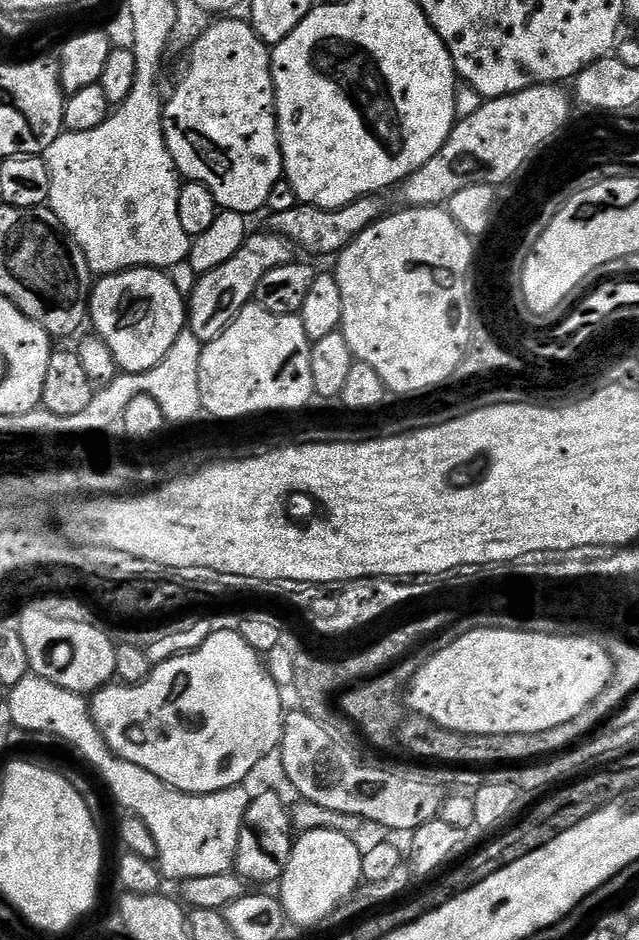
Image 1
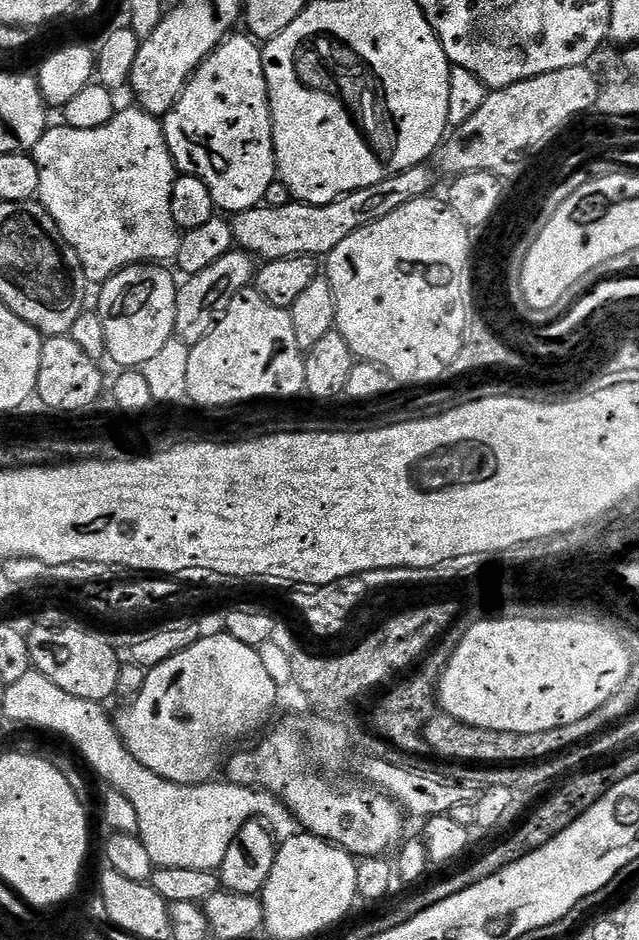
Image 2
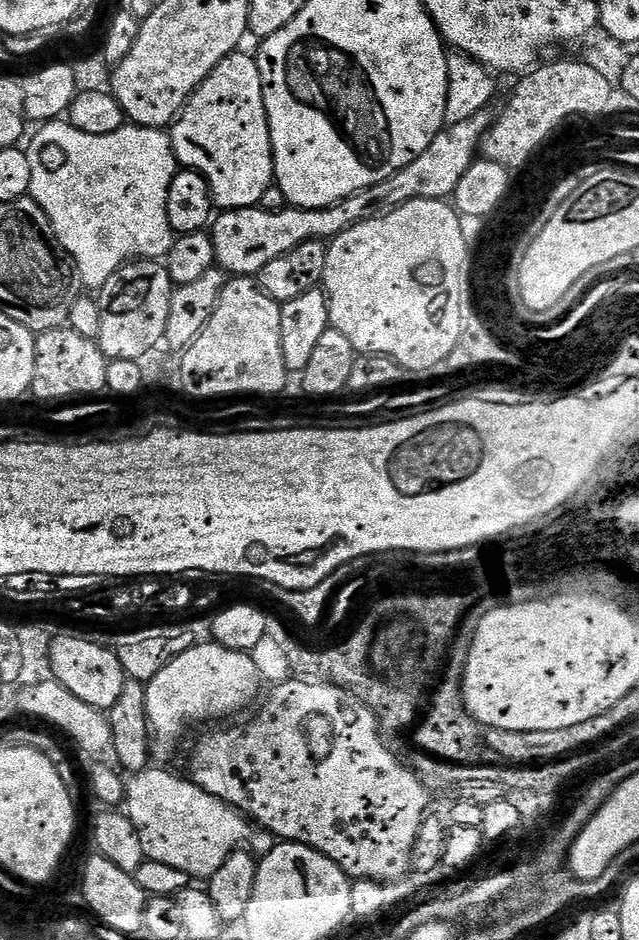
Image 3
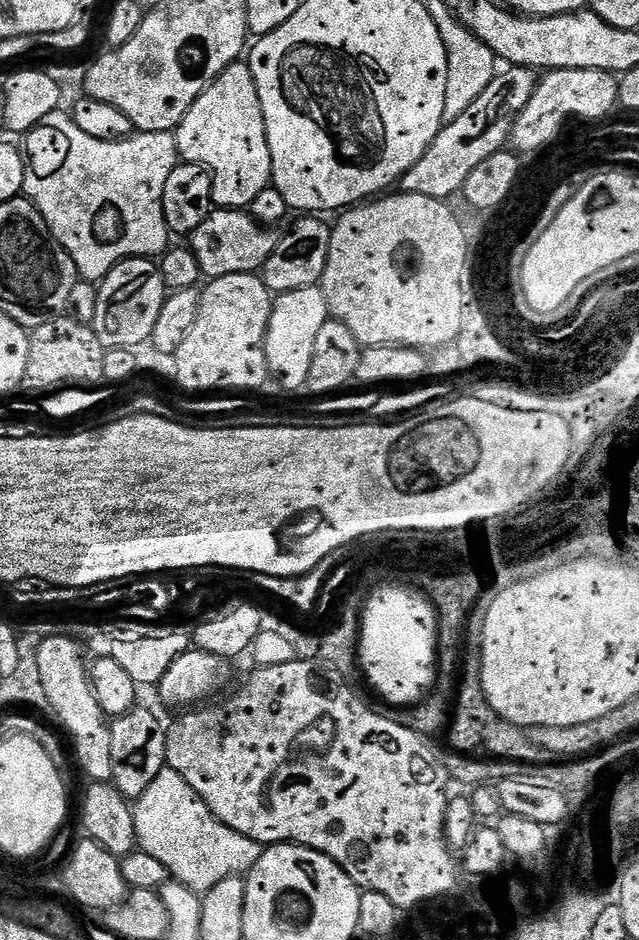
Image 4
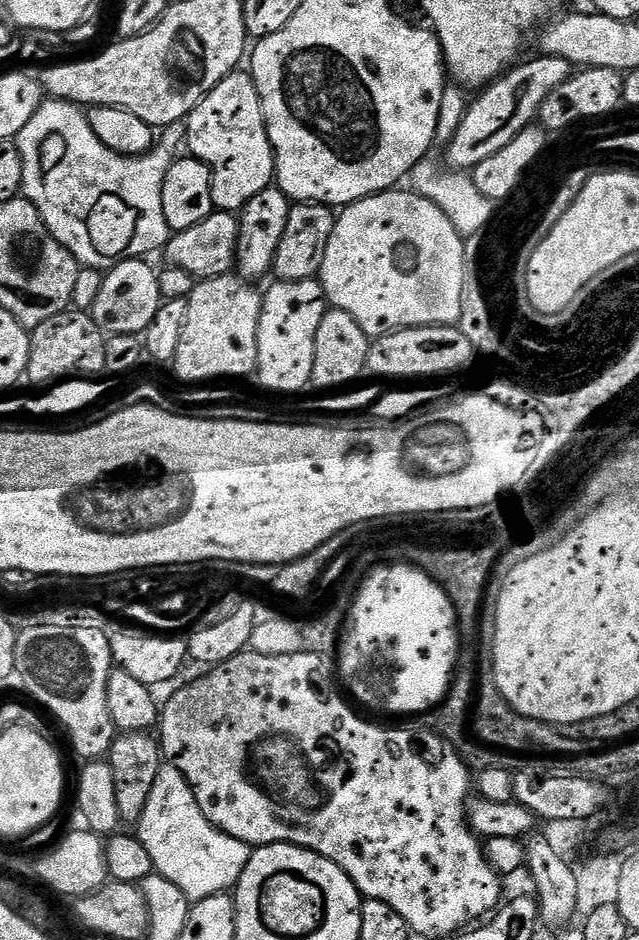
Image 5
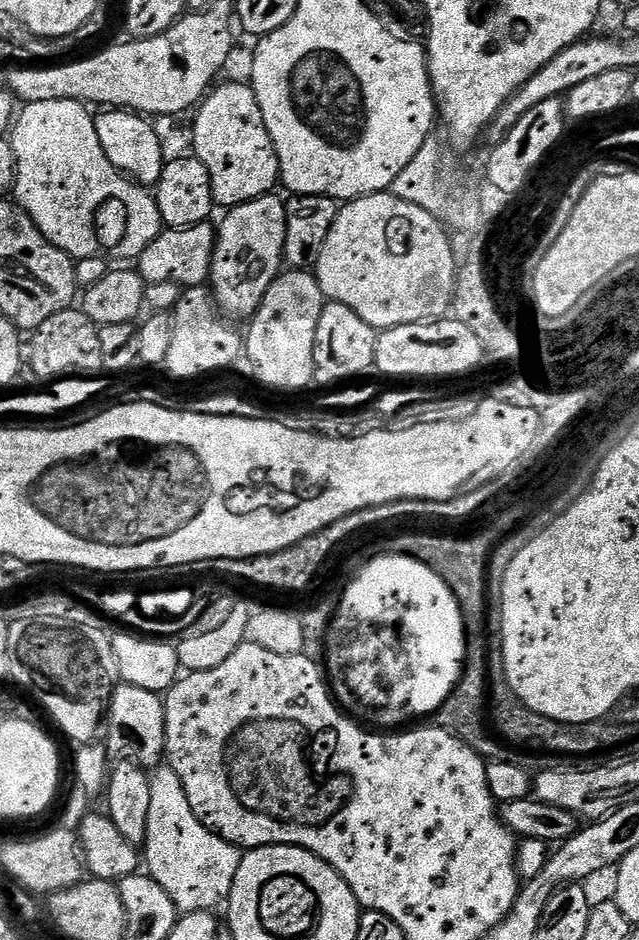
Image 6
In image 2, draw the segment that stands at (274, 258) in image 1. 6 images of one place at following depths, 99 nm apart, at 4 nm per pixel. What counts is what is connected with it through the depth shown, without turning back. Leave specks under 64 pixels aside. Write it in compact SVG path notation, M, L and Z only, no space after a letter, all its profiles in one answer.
M243 250L228 252L214 266L206 266L202 274L194 274L187 277L176 289L176 305L174 306L174 333L175 339L189 346L202 342L206 334L220 320L220 315L234 302L234 294L249 287L253 283L257 261L249 253Z

